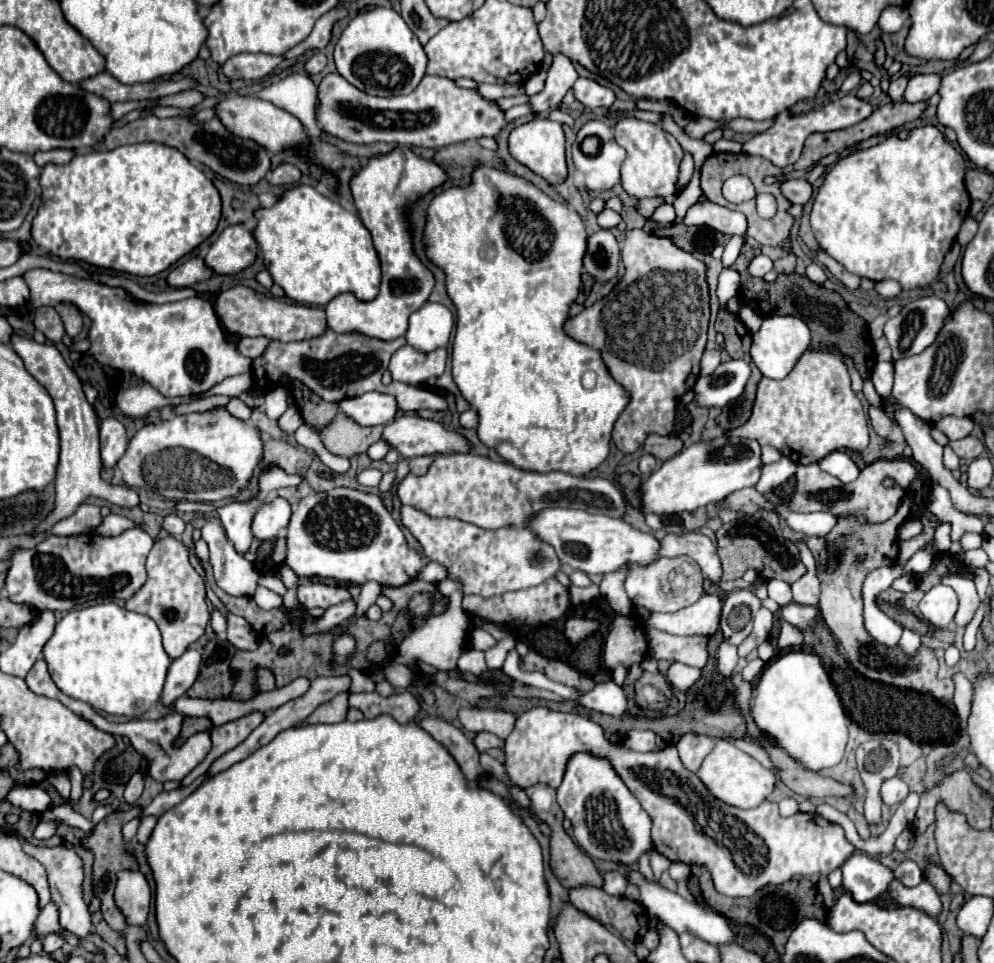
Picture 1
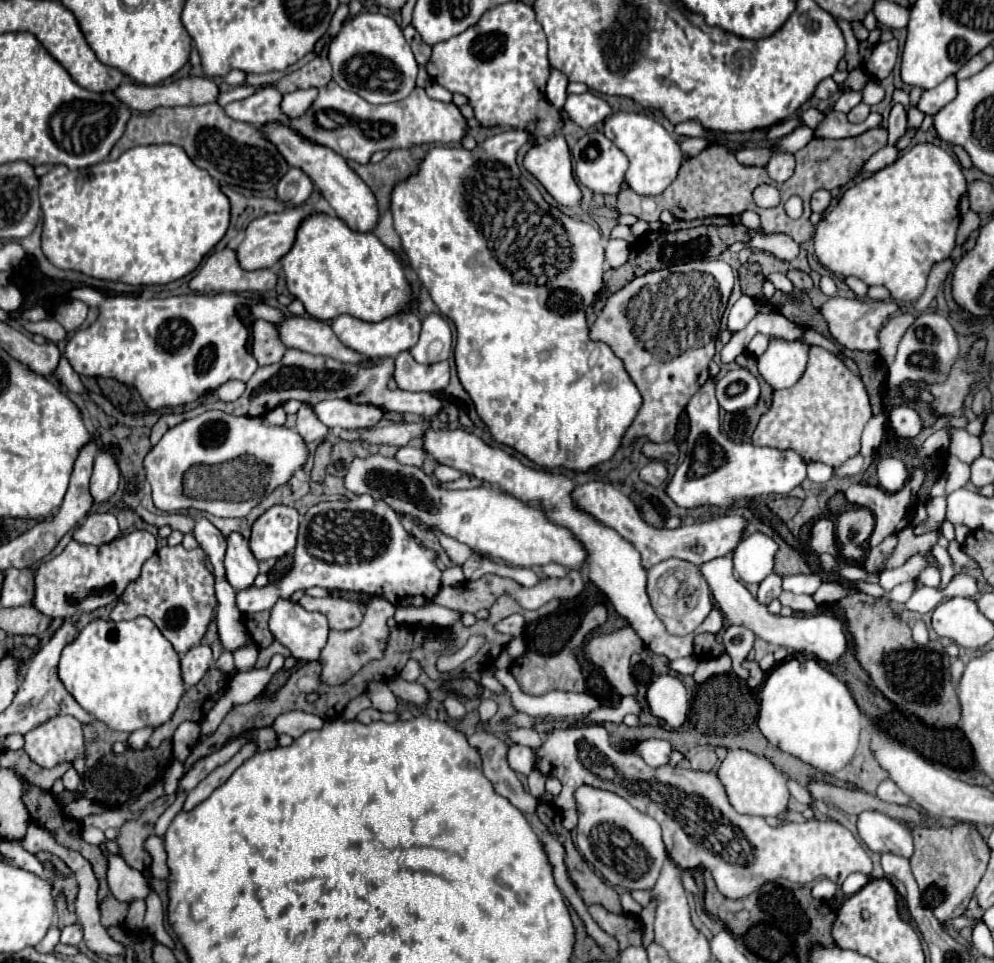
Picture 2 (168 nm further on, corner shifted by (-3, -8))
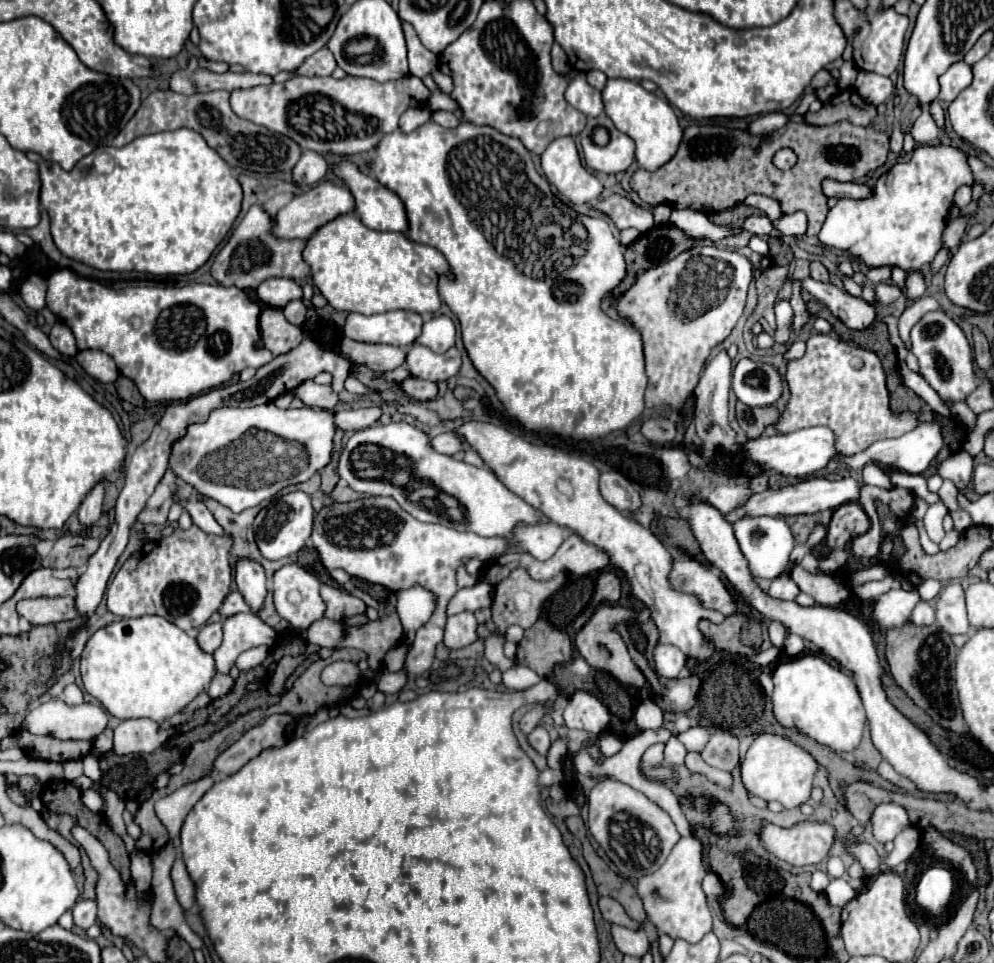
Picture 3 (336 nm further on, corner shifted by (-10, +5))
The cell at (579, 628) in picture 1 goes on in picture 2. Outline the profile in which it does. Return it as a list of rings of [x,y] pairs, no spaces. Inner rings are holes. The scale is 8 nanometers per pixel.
[[[599,603],[599,605],[595,605],[585,613],[577,631],[561,651],[557,651],[555,655],[539,655],[535,651],[527,651],[519,659],[513,661],[513,665],[509,669],[511,675],[515,677],[519,687],[529,695],[543,695],[543,693],[555,691],[555,689],[561,689],[561,691],[585,691],[585,681],[583,681],[581,667],[577,663],[575,653],[581,651],[584,641],[593,632],[593,629],[599,627],[601,623],[605,623],[605,621],[607,621],[607,609],[605,609],[605,605]]]

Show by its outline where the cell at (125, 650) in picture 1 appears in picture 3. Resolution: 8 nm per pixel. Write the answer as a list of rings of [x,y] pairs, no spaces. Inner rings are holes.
[[[154,614],[110,622],[88,638],[80,656],[80,674],[86,692],[100,700],[100,704],[118,720],[150,718],[154,722],[164,722],[166,718],[178,714],[184,706],[188,706],[210,684],[214,672],[214,658],[210,654],[204,654],[192,636],[188,636],[166,618]]]

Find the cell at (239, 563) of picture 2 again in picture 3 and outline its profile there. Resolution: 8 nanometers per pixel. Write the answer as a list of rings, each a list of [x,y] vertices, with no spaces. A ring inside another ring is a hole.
[[[236,558],[236,584],[238,590],[246,596],[250,608],[258,612],[264,604],[264,596],[268,590],[268,578],[264,568],[252,558]]]

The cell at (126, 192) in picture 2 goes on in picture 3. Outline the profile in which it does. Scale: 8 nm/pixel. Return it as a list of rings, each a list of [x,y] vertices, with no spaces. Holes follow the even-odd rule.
[[[178,128],[174,132],[156,132],[156,134],[140,136],[140,138],[132,140],[130,144],[126,144],[122,148],[100,146],[100,150],[104,150],[114,160],[114,168],[108,174],[98,174],[96,168],[92,166],[92,160],[96,158],[96,152],[92,152],[86,158],[82,158],[70,172],[66,172],[56,162],[40,162],[40,180],[42,180],[40,202],[50,214],[52,238],[54,238],[54,244],[58,246],[58,250],[64,256],[68,256],[68,258],[78,260],[78,262],[88,264],[88,266],[98,268],[98,270],[116,270],[116,272],[136,270],[136,272],[148,272],[148,274],[156,274],[156,276],[166,276],[166,274],[190,274],[196,268],[200,268],[212,256],[216,246],[224,240],[224,236],[228,234],[228,230],[232,228],[232,224],[234,224],[234,220],[238,218],[238,212],[240,212],[242,188],[240,188],[238,180],[232,176],[228,164],[212,148],[208,148],[208,144],[204,142],[204,138],[198,132],[188,130],[188,128]]]

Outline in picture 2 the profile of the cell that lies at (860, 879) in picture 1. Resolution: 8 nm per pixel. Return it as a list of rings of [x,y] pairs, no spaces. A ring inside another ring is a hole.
[[[851,873],[851,875],[843,881],[841,891],[843,891],[843,895],[845,895],[845,897],[851,897],[851,895],[853,895],[853,893],[857,893],[863,885],[867,885],[867,881],[869,881],[869,877],[867,877],[867,875],[863,875],[863,873]]]

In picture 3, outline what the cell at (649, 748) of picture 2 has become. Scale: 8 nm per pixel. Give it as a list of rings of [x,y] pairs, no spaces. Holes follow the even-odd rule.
[[[672,736],[664,746],[664,762],[670,766],[680,766],[684,762],[684,756],[686,756],[686,748],[680,744],[676,736]]]

